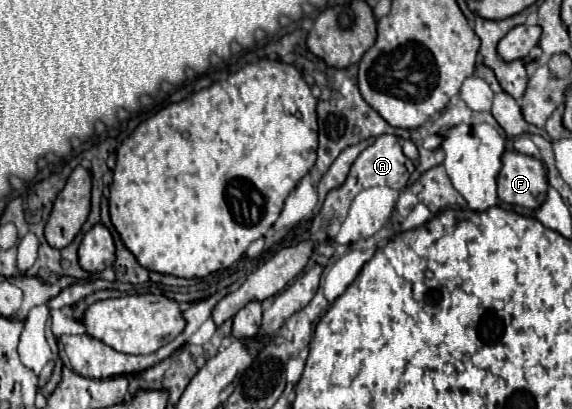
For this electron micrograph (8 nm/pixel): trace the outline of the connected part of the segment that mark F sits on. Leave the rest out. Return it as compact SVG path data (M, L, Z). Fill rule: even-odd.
M512 149L504 151L502 171L498 175L500 201L536 211L536 207L544 203L544 191L548 191L548 187L548 171L542 161Z

